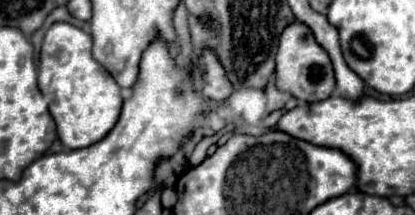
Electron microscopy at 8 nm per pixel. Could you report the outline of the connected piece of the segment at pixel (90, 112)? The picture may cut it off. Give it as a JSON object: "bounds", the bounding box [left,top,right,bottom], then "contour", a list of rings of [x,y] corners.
{"bounds":[39,22,123,148],"contour":[[[65,22],[53,24],[41,46],[39,90],[57,122],[57,134],[67,148],[87,148],[103,140],[117,124],[123,98],[115,78],[91,56],[93,38],[81,28]]]}

